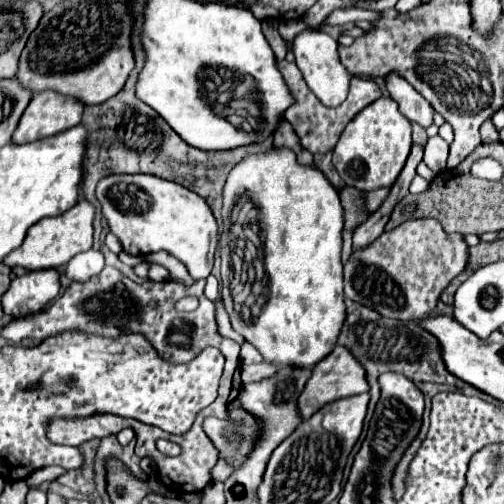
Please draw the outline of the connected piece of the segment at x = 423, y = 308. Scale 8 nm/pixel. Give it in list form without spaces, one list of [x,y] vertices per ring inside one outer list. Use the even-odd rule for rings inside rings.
[[[408,219],[402,225],[394,227],[392,231],[384,231],[374,243],[352,251],[352,257],[344,263],[344,293],[348,299],[374,309],[382,317],[414,321],[428,317],[434,311],[440,293],[448,287],[448,283],[456,275],[460,275],[466,269],[466,263],[468,263],[468,245],[464,243],[462,235],[446,233],[440,221],[436,219]]]

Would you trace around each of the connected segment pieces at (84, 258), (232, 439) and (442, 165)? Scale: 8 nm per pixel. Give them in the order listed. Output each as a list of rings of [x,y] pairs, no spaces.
[[[90,249],[86,253],[80,253],[76,255],[70,263],[68,263],[68,269],[66,269],[66,275],[72,279],[72,281],[86,281],[90,279],[92,275],[98,275],[104,267],[104,255],[102,251],[98,249]]]
[[[242,409],[232,411],[228,421],[206,417],[202,429],[216,449],[220,449],[220,455],[234,459],[238,465],[248,455],[248,449],[252,449],[252,441],[256,441],[256,423]]]
[[[440,135],[430,137],[424,147],[424,163],[434,173],[440,173],[446,169],[446,159],[448,159],[448,143]]]

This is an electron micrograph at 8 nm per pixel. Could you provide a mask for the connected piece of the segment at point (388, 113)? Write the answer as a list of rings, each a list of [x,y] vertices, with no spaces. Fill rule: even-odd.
[[[380,97],[366,109],[362,109],[342,131],[334,147],[334,167],[348,187],[358,191],[372,191],[390,187],[402,171],[408,153],[412,149],[412,127],[410,121],[396,109],[396,101]]]

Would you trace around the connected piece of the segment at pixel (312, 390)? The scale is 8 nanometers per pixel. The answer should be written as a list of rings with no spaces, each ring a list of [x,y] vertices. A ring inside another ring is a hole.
[[[336,345],[334,351],[324,359],[320,361],[314,369],[312,369],[312,377],[308,379],[306,383],[306,389],[302,391],[300,395],[300,415],[302,419],[308,419],[312,417],[322,405],[326,403],[332,403],[332,401],[338,401],[338,399],[344,399],[344,397],[350,397],[350,395],[360,395],[360,393],[366,393],[370,389],[368,381],[366,381],[366,371],[364,367],[358,363],[358,359],[350,353],[350,349],[342,347],[342,345]]]

